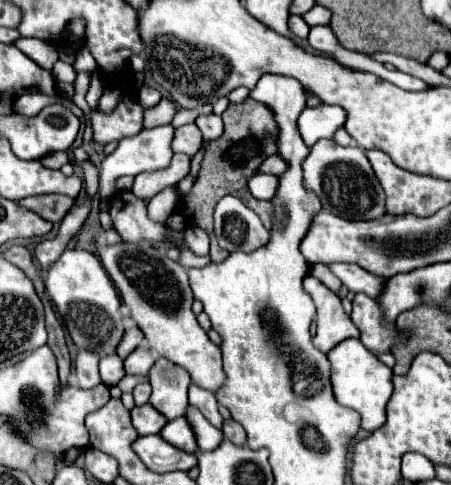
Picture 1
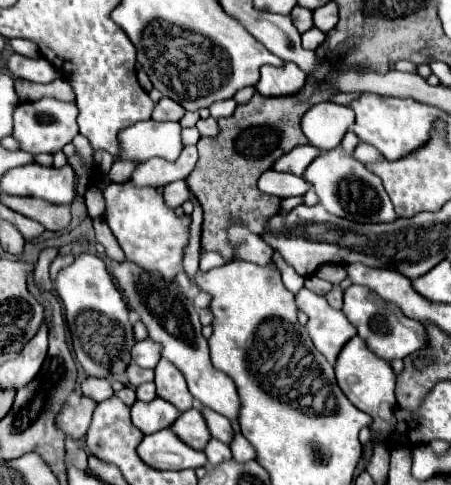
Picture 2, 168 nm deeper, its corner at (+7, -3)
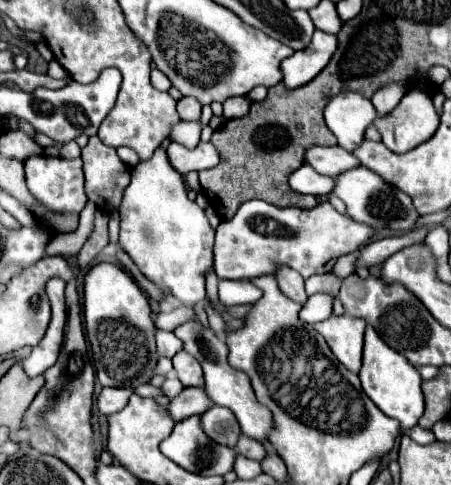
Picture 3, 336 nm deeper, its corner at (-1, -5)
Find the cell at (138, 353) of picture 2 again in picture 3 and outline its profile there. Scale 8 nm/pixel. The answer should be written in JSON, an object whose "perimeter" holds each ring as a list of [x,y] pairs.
{"perimeter":[[[156,331],[156,349],[160,357],[174,357],[182,349],[182,341],[170,331]]]}

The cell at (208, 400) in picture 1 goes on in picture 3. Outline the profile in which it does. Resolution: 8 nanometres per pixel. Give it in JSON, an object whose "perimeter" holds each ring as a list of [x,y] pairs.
{"perimeter":[[[244,433],[240,435],[238,443],[236,443],[236,451],[248,459],[254,459],[254,461],[262,461],[266,457],[266,449],[254,441],[254,439],[248,439]]]}

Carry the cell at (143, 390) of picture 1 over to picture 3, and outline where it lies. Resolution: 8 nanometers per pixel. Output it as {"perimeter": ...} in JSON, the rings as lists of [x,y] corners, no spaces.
{"perimeter":[[[170,375],[164,383],[162,383],[162,387],[160,387],[162,391],[164,391],[164,395],[168,397],[168,399],[172,399],[172,397],[176,397],[184,387],[182,387],[182,383],[174,377],[174,375]]]}

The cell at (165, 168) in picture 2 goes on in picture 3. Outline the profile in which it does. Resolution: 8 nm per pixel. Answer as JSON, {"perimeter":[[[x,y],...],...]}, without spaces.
{"perimeter":[[[170,143],[166,153],[168,153],[168,161],[172,161],[174,171],[180,171],[180,175],[186,175],[190,171],[212,169],[220,161],[218,151],[212,147],[212,143],[198,143],[198,147],[192,151],[178,143]]]}

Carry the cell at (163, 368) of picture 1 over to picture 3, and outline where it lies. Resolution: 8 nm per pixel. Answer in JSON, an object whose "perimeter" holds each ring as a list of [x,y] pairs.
{"perimeter":[[[180,351],[172,357],[172,363],[174,363],[176,377],[180,379],[180,383],[184,387],[202,387],[204,385],[202,367],[200,367],[200,363],[196,363],[196,359],[192,355],[188,355],[186,351]]]}

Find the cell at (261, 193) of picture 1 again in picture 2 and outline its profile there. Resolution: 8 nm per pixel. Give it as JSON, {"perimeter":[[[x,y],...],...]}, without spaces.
{"perimeter":[[[268,169],[266,173],[262,173],[258,187],[260,187],[260,191],[264,191],[268,195],[286,199],[286,197],[304,195],[312,187],[312,183],[308,183],[304,177],[298,177],[292,173],[280,173],[280,171]]]}

